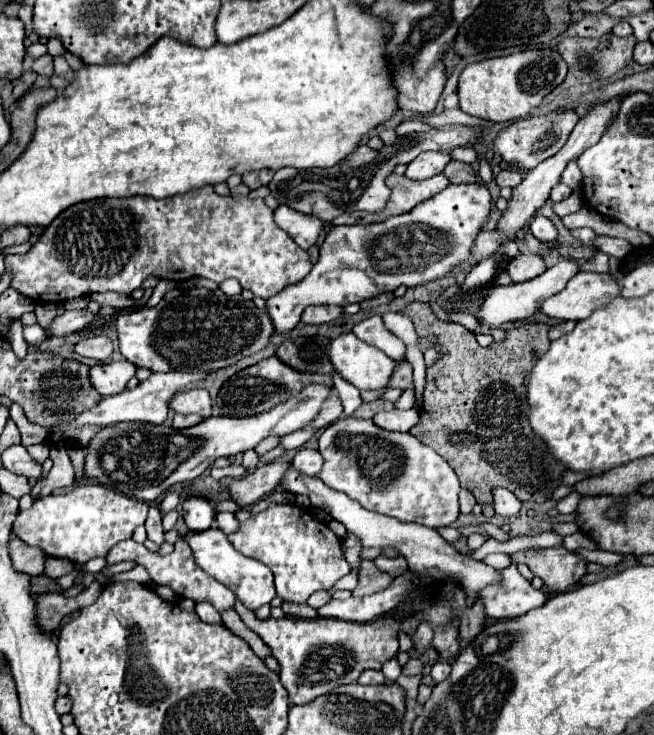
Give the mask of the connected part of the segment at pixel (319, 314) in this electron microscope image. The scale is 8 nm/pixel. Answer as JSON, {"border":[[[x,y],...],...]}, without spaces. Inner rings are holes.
{"border":[[[309,306],[309,308],[305,308],[301,322],[305,322],[305,324],[325,324],[325,322],[339,318],[339,314],[341,314],[339,306]]]}

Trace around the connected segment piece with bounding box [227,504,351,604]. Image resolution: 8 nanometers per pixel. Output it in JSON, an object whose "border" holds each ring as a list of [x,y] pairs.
{"border":[[[271,504],[267,510],[247,518],[227,538],[237,552],[261,560],[273,570],[277,596],[283,602],[303,604],[313,592],[331,590],[339,578],[351,572],[339,538],[309,510],[295,504]]]}

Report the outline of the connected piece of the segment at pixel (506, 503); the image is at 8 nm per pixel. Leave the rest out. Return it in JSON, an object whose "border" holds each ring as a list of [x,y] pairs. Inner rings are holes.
{"border":[[[495,488],[493,502],[495,502],[495,512],[503,518],[513,516],[521,510],[521,500],[517,500],[517,496],[513,492],[509,492],[507,488]]]}

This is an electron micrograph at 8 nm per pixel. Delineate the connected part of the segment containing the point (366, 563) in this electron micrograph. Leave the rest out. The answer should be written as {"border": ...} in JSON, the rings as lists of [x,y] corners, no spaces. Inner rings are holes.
{"border":[[[363,560],[363,562],[359,564],[357,576],[359,576],[359,584],[357,584],[357,588],[353,590],[353,596],[375,594],[375,592],[387,588],[389,582],[391,582],[389,574],[381,572],[371,560]]]}

